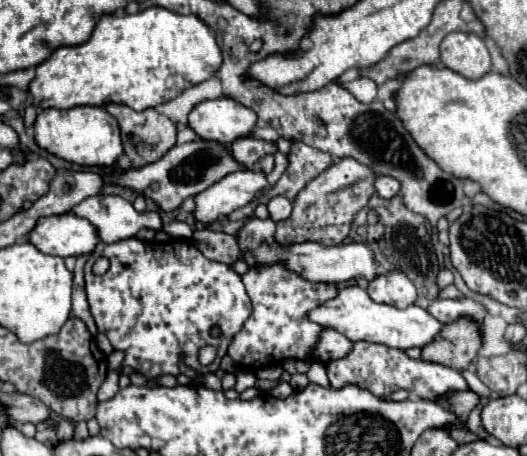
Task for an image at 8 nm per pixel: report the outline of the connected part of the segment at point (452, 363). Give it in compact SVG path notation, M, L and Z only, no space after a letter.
M462 317L450 325L446 325L432 343L422 347L422 361L440 363L452 369L466 369L478 355L482 347L482 329Z

